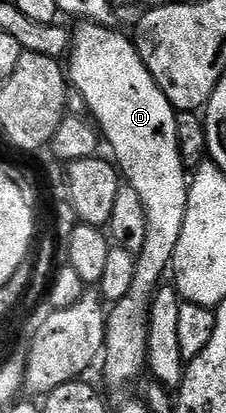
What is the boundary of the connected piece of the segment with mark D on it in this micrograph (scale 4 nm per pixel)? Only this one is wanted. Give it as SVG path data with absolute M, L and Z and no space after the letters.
M80 23L76 25L70 33L70 48L66 54L66 76L70 82L71 88L76 89L82 95L82 99L86 99L86 107L88 113L94 118L94 124L102 134L106 145L112 148L110 152L111 160L120 171L121 178L129 185L134 187L135 193L142 198L142 207L146 207L146 243L142 243L142 251L135 254L136 266L134 267L134 283L130 287L130 292L123 297L122 300L115 302L107 310L106 324L104 326L104 348L102 350L102 365L104 361L104 377L113 385L114 388L120 389L123 385L128 385L131 381L136 381L140 377L140 372L145 372L148 364L148 309L152 306L152 297L156 290L160 288L165 280L166 274L171 270L172 260L174 259L174 247L178 247L178 238L182 236L182 223L186 223L186 207L188 206L188 183L189 178L186 176L186 170L182 163L182 155L178 151L178 123L176 122L176 114L178 110L170 103L170 99L166 99L166 95L162 95L162 91L158 87L158 83L154 83L154 75L150 75L150 71L146 67L146 63L142 63L142 59L138 55L133 38L128 37L124 33L119 33L116 27L108 28L102 25Z

